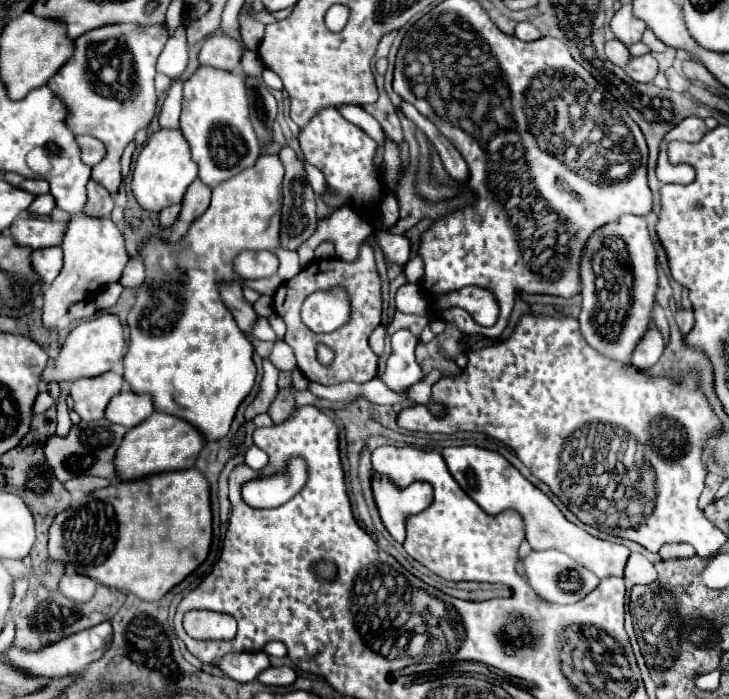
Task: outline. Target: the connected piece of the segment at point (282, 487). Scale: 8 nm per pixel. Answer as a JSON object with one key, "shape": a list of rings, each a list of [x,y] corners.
{"shape":[[[302,457],[288,459],[284,471],[260,475],[242,487],[242,499],[256,509],[272,509],[288,503],[306,485],[308,467]]]}

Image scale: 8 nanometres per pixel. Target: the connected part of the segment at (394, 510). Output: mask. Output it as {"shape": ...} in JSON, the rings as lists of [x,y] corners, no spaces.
{"shape":[[[380,473],[372,477],[372,493],[374,493],[374,501],[376,501],[376,507],[386,531],[398,543],[404,543],[406,515],[420,513],[432,503],[430,483],[414,481],[406,489],[396,489],[394,483]]]}

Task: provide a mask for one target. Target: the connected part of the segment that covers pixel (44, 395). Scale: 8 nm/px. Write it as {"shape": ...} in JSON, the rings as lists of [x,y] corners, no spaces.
{"shape":[[[42,391],[38,397],[36,397],[36,403],[34,403],[34,413],[42,413],[46,409],[50,409],[54,405],[54,399],[48,391]]]}

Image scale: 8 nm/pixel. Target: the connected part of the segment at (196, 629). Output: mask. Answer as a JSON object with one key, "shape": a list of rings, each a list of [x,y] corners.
{"shape":[[[188,611],[184,629],[196,640],[231,640],[236,635],[236,621],[230,615],[214,611]]]}

